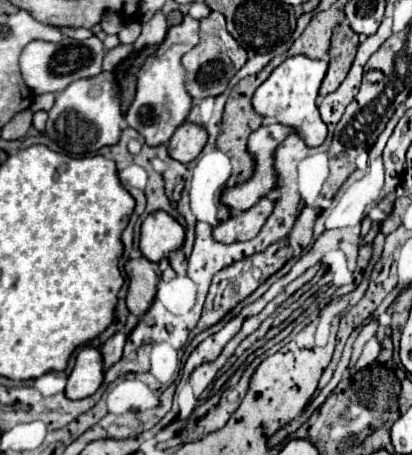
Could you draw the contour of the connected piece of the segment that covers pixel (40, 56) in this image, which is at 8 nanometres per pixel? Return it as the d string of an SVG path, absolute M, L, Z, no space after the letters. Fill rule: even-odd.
M90 36L88 40L74 40L74 38L62 38L58 44L30 42L20 56L20 70L26 86L34 94L46 94L46 92L62 92L68 84L80 78L96 76L102 72L102 58L104 58L104 46L96 36Z

